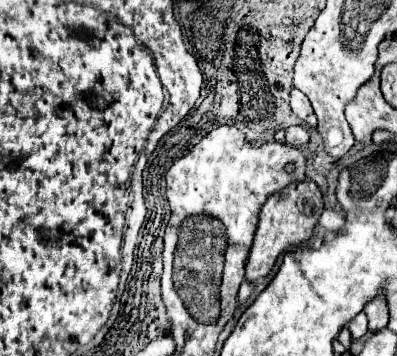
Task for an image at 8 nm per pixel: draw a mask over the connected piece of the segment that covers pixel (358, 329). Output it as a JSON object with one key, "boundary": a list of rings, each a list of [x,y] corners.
{"boundary":[[[360,312],[356,318],[352,318],[352,322],[348,324],[350,332],[352,332],[352,338],[362,338],[366,332],[368,332],[368,320],[366,320],[366,314]]]}

